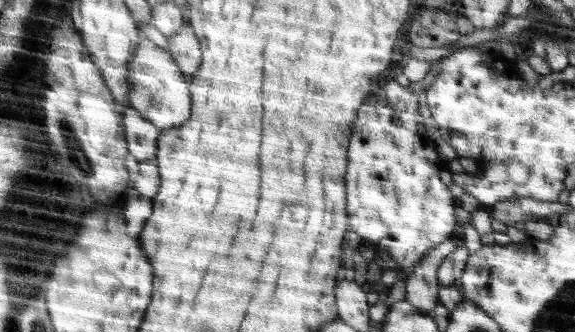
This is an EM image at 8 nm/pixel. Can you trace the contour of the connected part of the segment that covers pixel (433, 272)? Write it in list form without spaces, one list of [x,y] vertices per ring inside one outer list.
[[[460,234],[453,235],[449,240],[438,244],[438,247],[428,251],[423,259],[416,264],[414,269],[406,273],[405,299],[418,310],[432,312],[439,300],[439,283],[437,278],[438,268],[444,258],[458,249]]]

